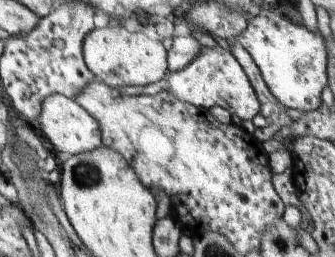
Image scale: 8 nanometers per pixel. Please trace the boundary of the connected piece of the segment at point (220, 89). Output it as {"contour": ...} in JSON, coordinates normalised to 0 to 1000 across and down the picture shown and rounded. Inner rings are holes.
{"contour":[[[603,179],[591,214],[534,280],[501,284],[501,354],[531,385],[627,428],[639,409],[678,424],[701,471],[740,471],[776,440],[776,397],[734,280],[687,195]]]}

